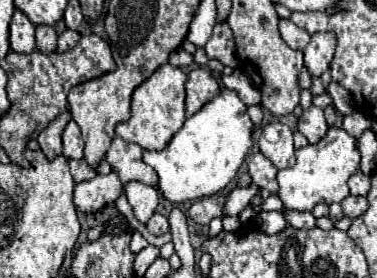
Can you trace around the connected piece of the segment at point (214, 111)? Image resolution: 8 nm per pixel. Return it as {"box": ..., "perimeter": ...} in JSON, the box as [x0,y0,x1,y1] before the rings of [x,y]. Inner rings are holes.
{"box":[143,89,253,205],"perimeter":[[[221,89],[217,99],[183,123],[163,151],[143,151],[143,161],[157,173],[157,193],[179,205],[223,191],[253,145],[251,131],[253,123],[247,117],[247,105],[235,91]]]}

